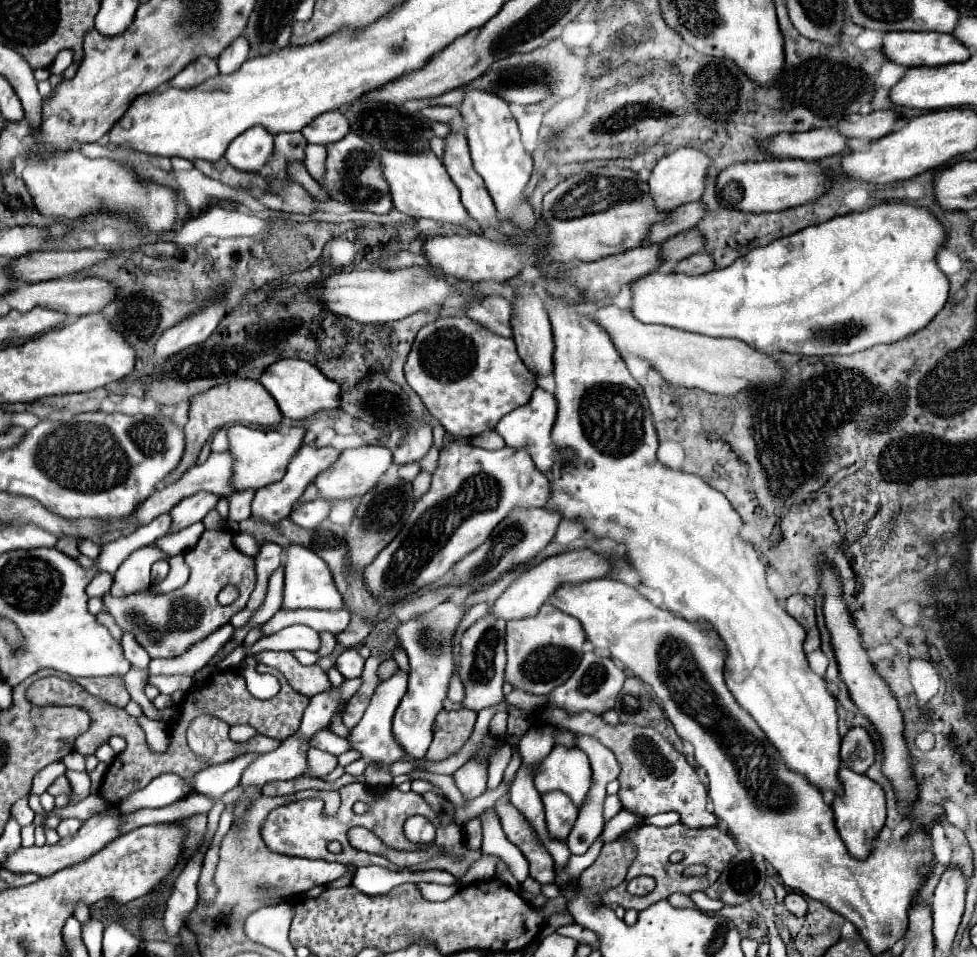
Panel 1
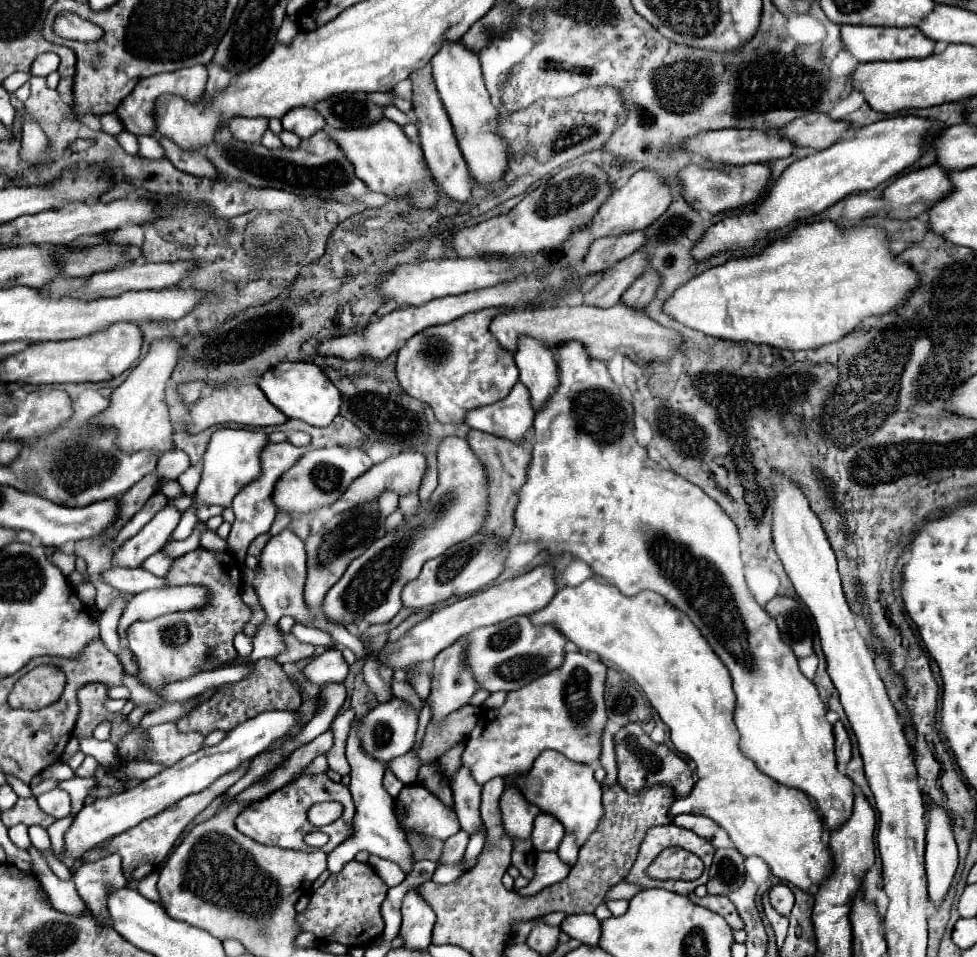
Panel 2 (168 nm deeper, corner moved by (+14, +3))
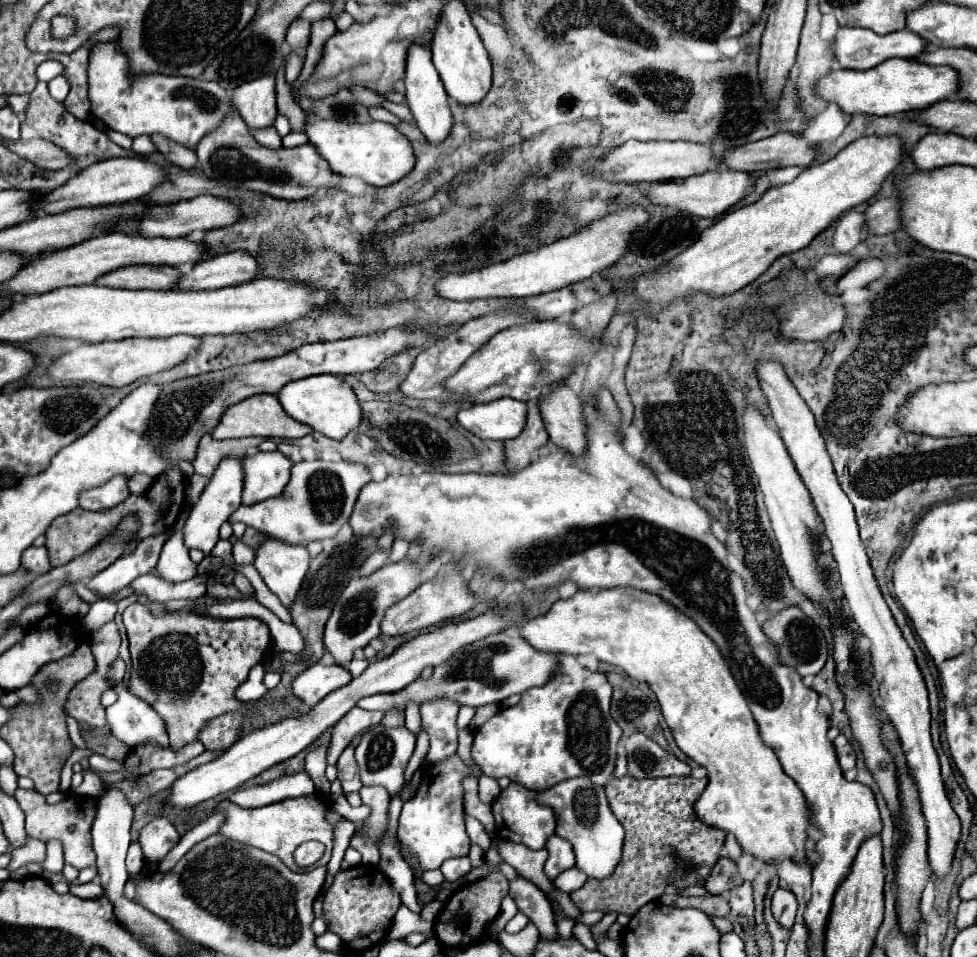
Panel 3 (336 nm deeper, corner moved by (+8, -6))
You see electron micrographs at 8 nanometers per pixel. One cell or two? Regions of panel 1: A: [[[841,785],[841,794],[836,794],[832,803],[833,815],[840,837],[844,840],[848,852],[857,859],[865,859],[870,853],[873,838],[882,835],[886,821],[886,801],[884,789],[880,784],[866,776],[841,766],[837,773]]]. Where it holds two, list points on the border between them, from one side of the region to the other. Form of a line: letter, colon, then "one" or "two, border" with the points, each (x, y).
A: one

